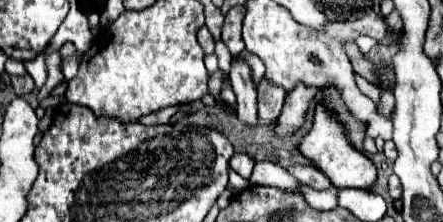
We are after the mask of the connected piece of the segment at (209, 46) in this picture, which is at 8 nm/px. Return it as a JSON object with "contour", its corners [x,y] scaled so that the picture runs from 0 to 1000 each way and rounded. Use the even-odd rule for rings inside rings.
{"contour":[[[456,122],[456,131],[447,140],[447,194],[451,194],[451,212],[460,221],[465,248],[483,239],[483,176],[479,176],[479,158],[474,158],[474,140],[470,140],[465,122]]]}

